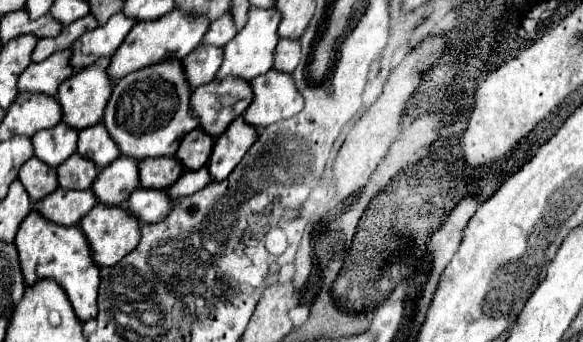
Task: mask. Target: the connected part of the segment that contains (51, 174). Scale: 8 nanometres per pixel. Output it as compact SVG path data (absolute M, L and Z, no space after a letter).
M31 158L21 166L19 180L25 184L33 202L39 202L41 198L49 196L59 188L57 168L45 166L39 158Z

